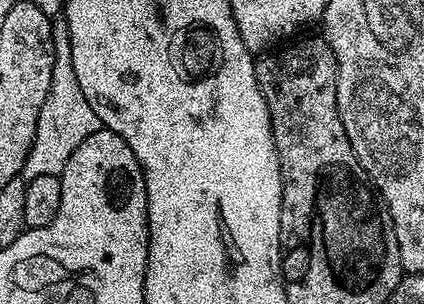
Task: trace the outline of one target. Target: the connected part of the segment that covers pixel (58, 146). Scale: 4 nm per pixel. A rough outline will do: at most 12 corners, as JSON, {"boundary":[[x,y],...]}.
{"boundary":[[67,20],[51,23],[49,94],[21,173],[61,176],[102,127],[74,73]]}

